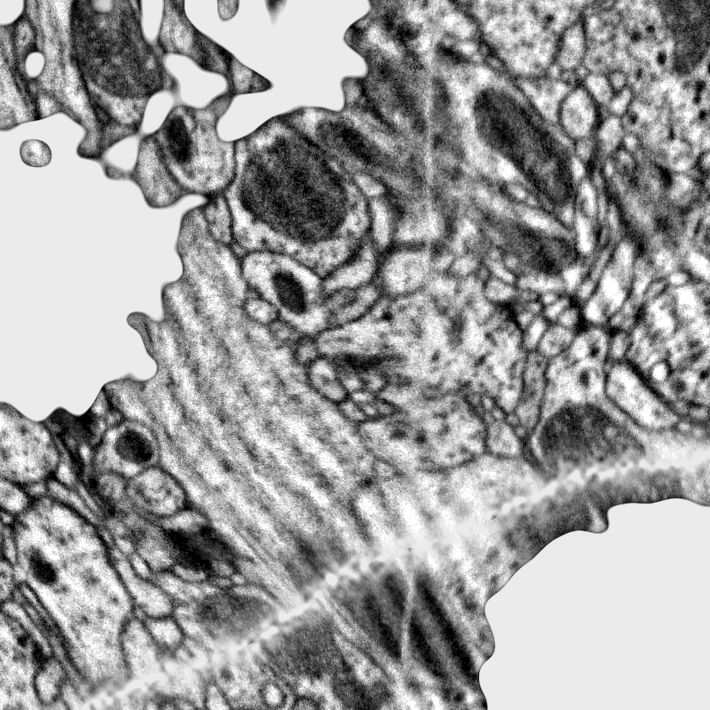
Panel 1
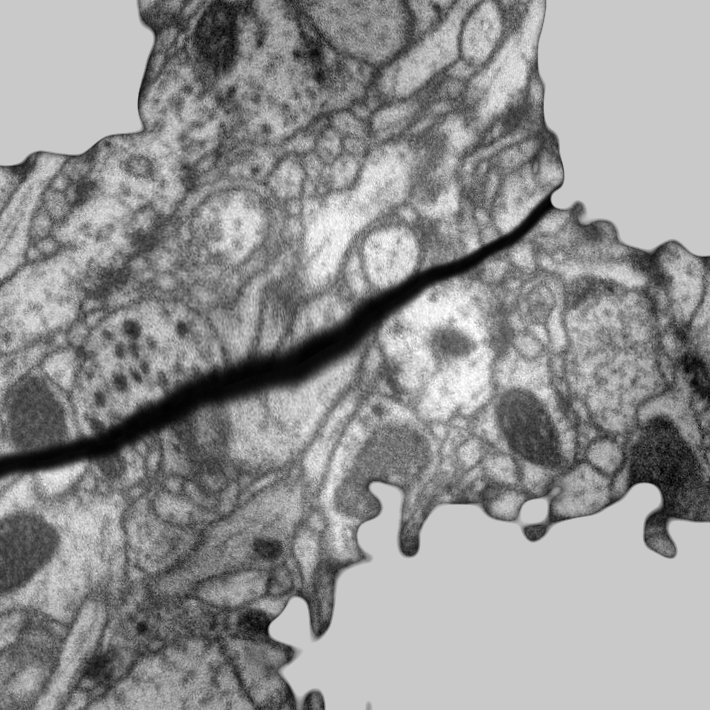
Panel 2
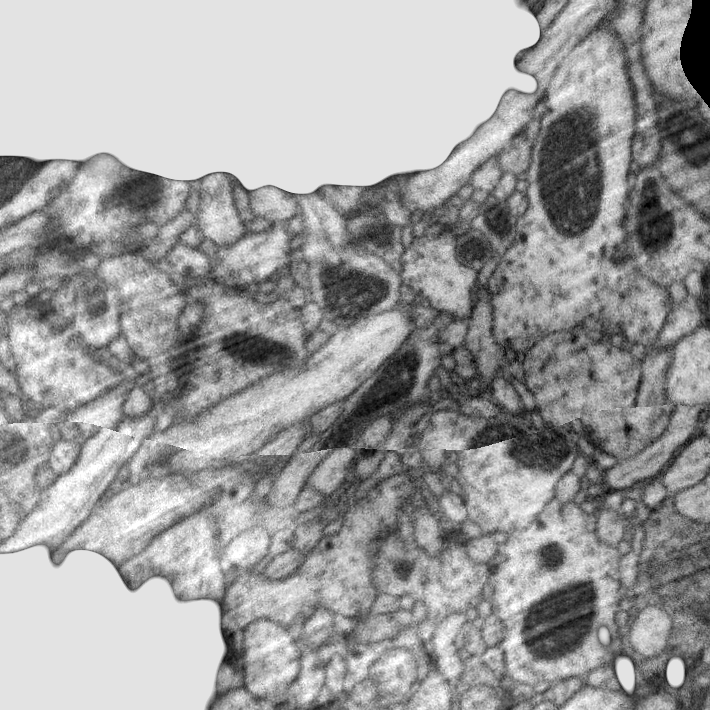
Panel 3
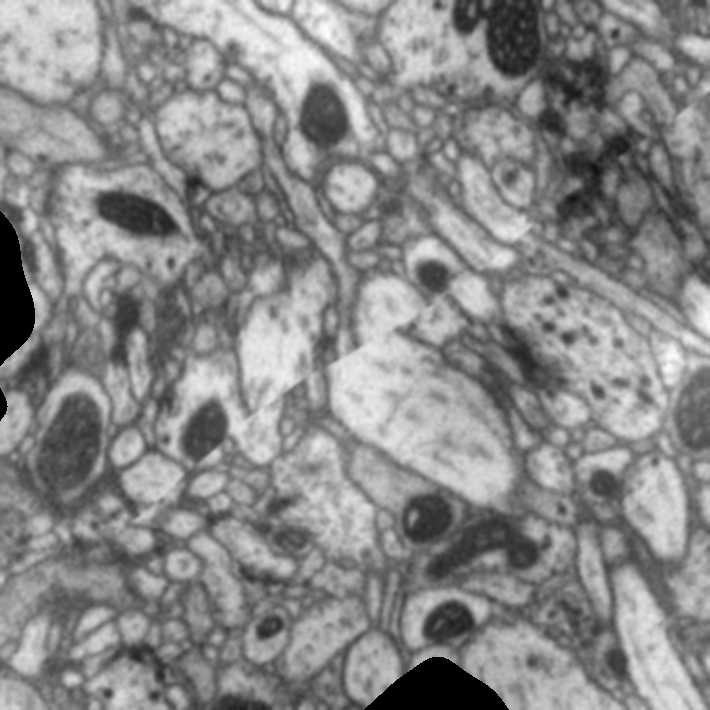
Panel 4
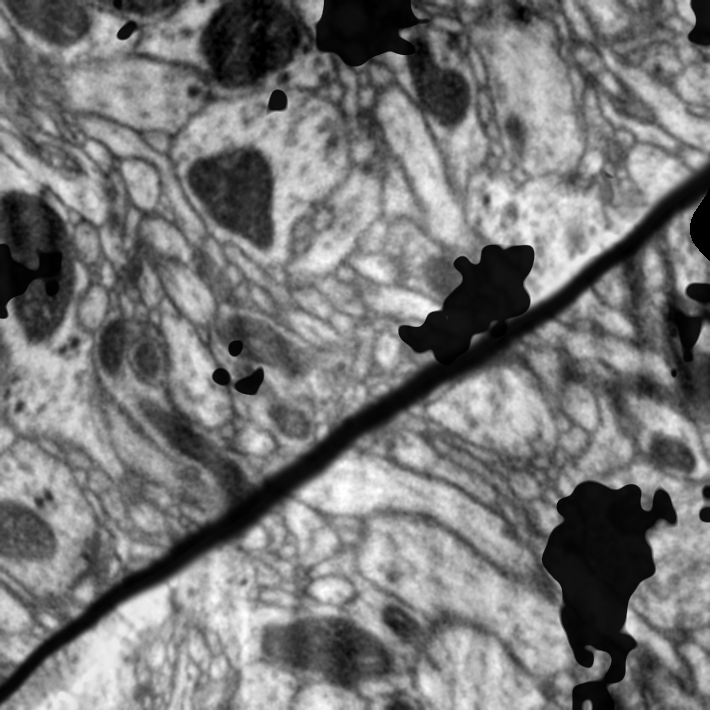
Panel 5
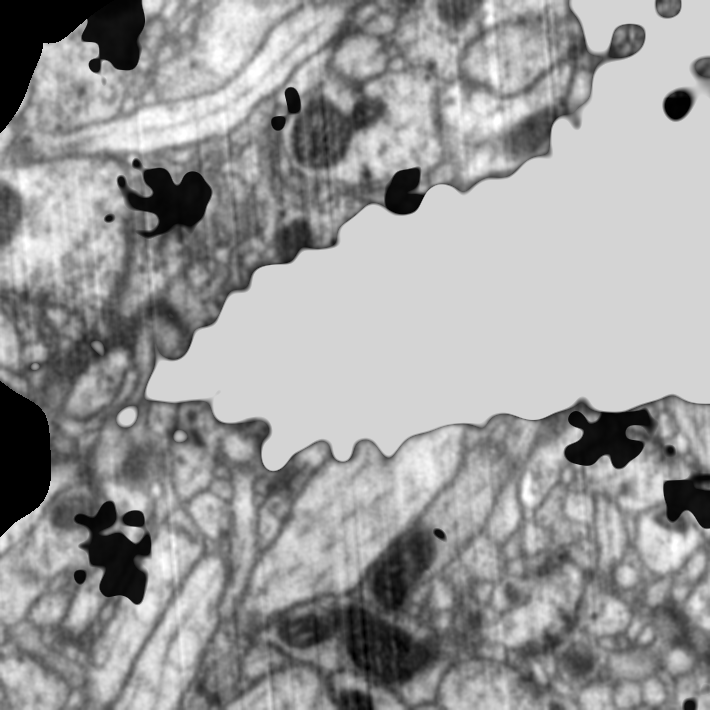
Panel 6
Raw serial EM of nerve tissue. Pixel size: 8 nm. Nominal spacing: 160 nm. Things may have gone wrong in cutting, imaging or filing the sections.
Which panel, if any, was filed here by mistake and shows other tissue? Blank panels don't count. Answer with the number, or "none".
1

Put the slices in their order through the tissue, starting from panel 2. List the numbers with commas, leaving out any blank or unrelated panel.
2, 4, 6, 5, 3

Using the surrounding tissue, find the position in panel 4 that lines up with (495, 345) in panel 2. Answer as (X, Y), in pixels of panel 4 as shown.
(228, 336)

